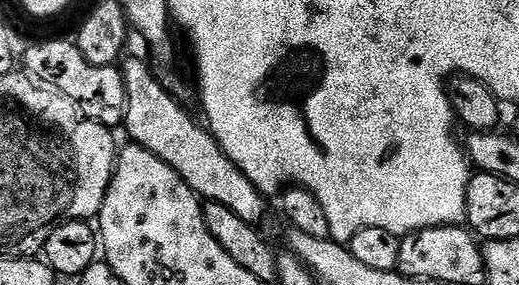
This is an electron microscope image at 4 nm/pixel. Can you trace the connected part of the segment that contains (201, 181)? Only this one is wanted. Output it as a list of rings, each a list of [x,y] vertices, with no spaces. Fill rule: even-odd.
[[[126,58],[120,64],[119,70],[125,79],[127,89],[127,105],[125,106],[124,130],[129,130],[129,135],[136,146],[147,149],[159,157],[202,200],[227,205],[235,217],[243,217],[243,221],[254,225],[260,224],[260,219],[265,215],[266,196],[247,181],[247,177],[235,164],[223,153],[223,149],[217,143],[208,126],[196,123],[189,116],[190,112],[159,85],[159,81],[153,75],[153,68],[144,58]]]

